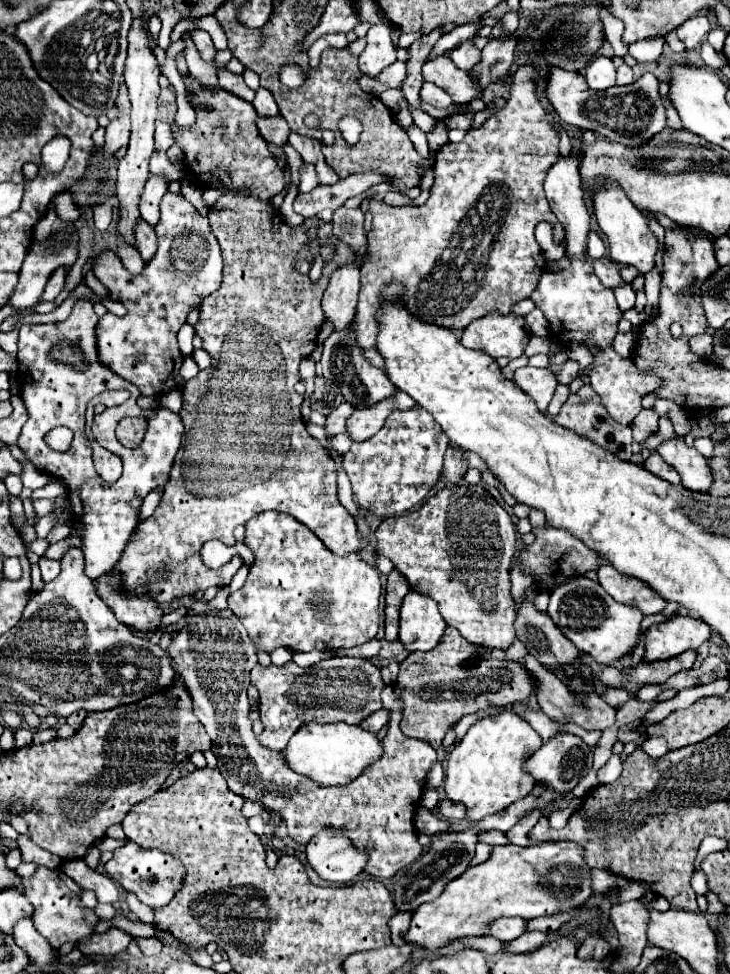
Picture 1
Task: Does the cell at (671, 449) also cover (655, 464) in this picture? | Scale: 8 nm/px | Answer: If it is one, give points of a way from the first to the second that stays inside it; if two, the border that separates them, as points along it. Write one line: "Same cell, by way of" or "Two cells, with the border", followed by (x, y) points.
Two cells, with the border (656, 450), (669, 465), (672, 465), (677, 470), (677, 473), (681, 476), (681, 484)

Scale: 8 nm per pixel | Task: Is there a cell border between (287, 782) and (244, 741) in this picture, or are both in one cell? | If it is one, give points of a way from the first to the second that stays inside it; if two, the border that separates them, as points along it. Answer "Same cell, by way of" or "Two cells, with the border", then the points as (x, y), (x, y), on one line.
Same cell, by way of (282, 771), (261, 764)

